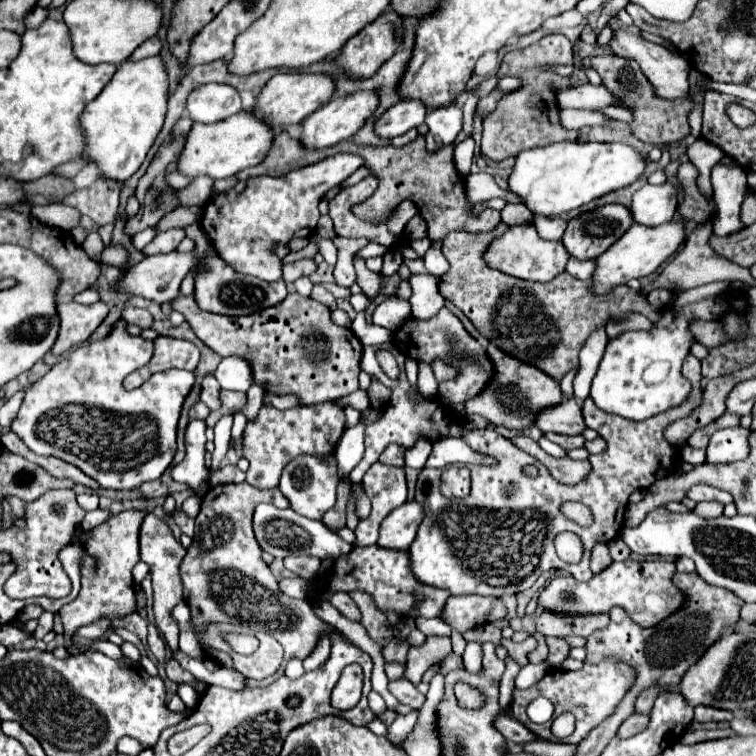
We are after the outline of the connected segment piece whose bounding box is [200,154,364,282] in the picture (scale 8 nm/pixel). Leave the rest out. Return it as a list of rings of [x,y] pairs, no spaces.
[[[336,154],[330,156],[322,162],[304,166],[304,168],[294,168],[284,176],[254,176],[248,178],[246,182],[238,182],[236,188],[230,188],[226,192],[214,194],[210,202],[206,202],[206,212],[200,220],[204,232],[208,234],[212,246],[216,248],[218,256],[222,256],[234,270],[242,274],[250,274],[262,280],[278,280],[282,276],[282,260],[276,256],[274,246],[276,244],[288,244],[294,238],[308,238],[316,230],[316,222],[320,218],[318,212],[318,202],[320,198],[338,186],[342,180],[346,180],[350,174],[354,174],[362,166],[360,156],[352,154]]]

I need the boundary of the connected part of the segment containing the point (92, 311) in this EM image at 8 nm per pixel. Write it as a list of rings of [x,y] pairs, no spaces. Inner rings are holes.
[[[68,300],[58,302],[56,310],[60,316],[60,332],[50,350],[54,356],[60,356],[70,348],[86,342],[108,314],[108,306],[104,302],[84,306],[74,300]]]

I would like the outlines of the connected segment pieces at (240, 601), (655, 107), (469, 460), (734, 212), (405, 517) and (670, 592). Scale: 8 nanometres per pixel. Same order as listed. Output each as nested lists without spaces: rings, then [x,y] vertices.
[[[248,482],[222,484],[206,492],[202,510],[196,516],[194,542],[180,564],[184,602],[190,606],[198,640],[206,626],[214,622],[248,624],[254,630],[266,630],[284,646],[286,664],[292,658],[308,658],[322,636],[332,636],[338,630],[320,620],[306,600],[286,598],[278,590],[276,578],[260,558],[262,550],[252,532],[252,512],[260,502],[271,502],[280,509],[289,507],[278,488],[258,490]]]
[[[604,54],[592,58],[592,68],[602,76],[604,86],[614,94],[618,94],[622,100],[626,100],[626,104],[630,106],[634,114],[632,130],[636,138],[652,144],[670,144],[670,142],[680,142],[690,134],[688,114],[692,112],[692,100],[688,96],[678,100],[662,100],[660,96],[654,94],[654,88],[648,82],[648,78],[640,72],[640,66],[616,54]]]
[[[444,438],[434,443],[432,454],[428,458],[426,468],[439,468],[450,464],[475,464],[476,466],[496,466],[498,460],[472,450],[466,442],[459,438]]]
[[[716,164],[712,168],[712,186],[714,186],[716,204],[718,204],[716,216],[712,220],[714,234],[728,236],[738,232],[742,228],[742,222],[738,220],[740,204],[748,192],[746,172],[740,168],[728,168],[728,166]]]
[[[404,502],[396,510],[388,514],[388,518],[382,520],[378,546],[390,548],[390,550],[408,550],[414,542],[416,530],[420,526],[420,520],[424,518],[422,506],[418,502]]]
[[[626,560],[612,562],[600,574],[594,574],[588,582],[578,582],[572,576],[558,576],[542,590],[538,606],[554,614],[608,614],[614,606],[624,608],[624,612],[642,628],[656,626],[666,620],[674,610],[686,604],[686,594],[674,586],[672,576],[676,574],[674,562],[668,560]]]

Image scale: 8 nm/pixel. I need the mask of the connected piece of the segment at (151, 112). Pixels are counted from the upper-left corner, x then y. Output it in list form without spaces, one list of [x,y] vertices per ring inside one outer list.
[[[158,56],[140,62],[126,60],[118,66],[114,78],[80,116],[80,130],[84,136],[82,158],[100,170],[100,178],[126,182],[140,168],[164,124],[166,100],[168,76]]]

